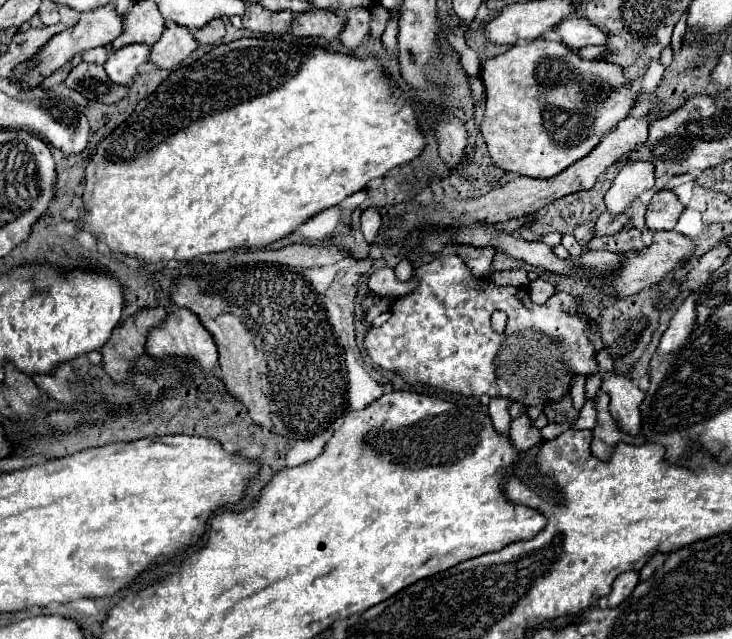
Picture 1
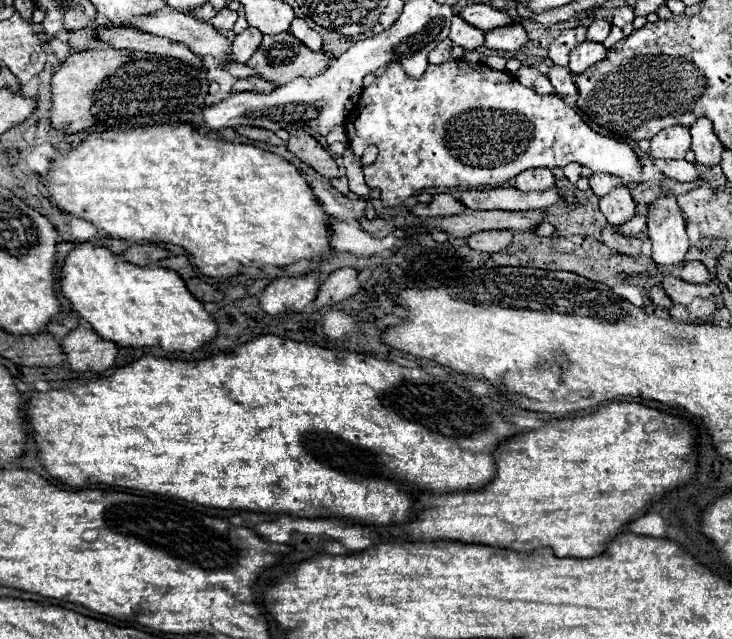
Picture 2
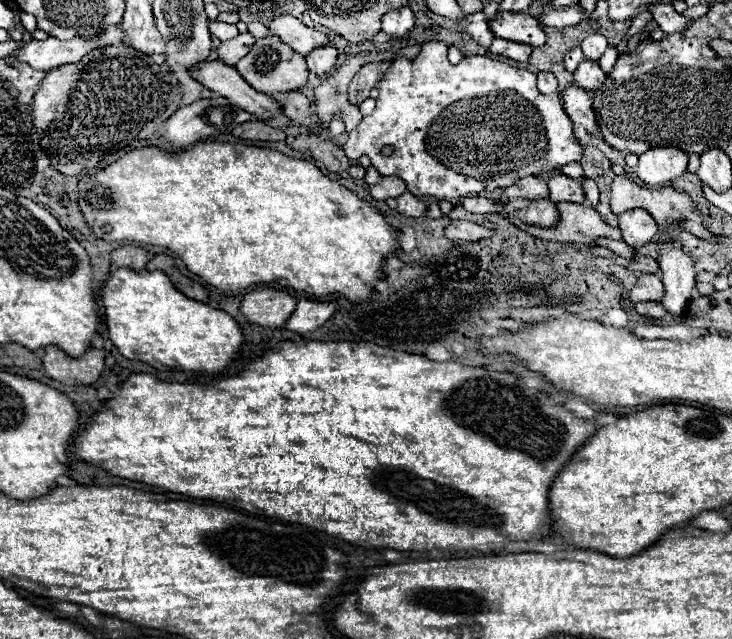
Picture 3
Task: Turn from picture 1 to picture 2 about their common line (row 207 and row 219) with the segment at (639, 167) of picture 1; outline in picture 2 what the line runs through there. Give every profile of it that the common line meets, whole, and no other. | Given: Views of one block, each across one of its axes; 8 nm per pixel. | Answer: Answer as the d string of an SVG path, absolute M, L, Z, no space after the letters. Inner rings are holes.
M614 188L608 196L600 198L600 210L608 224L622 226L636 214L636 202L632 200L628 188Z

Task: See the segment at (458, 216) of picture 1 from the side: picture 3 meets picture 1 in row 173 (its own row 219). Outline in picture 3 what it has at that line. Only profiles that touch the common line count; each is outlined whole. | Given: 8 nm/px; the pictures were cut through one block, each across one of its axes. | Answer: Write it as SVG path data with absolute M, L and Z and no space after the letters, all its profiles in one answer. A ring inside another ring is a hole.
M556 204L556 206L560 210L560 224L556 228L532 228L524 224L520 228L536 238L584 246L596 246L596 240L602 236L610 240L622 240L620 228L608 226L594 208L588 208L584 204Z

